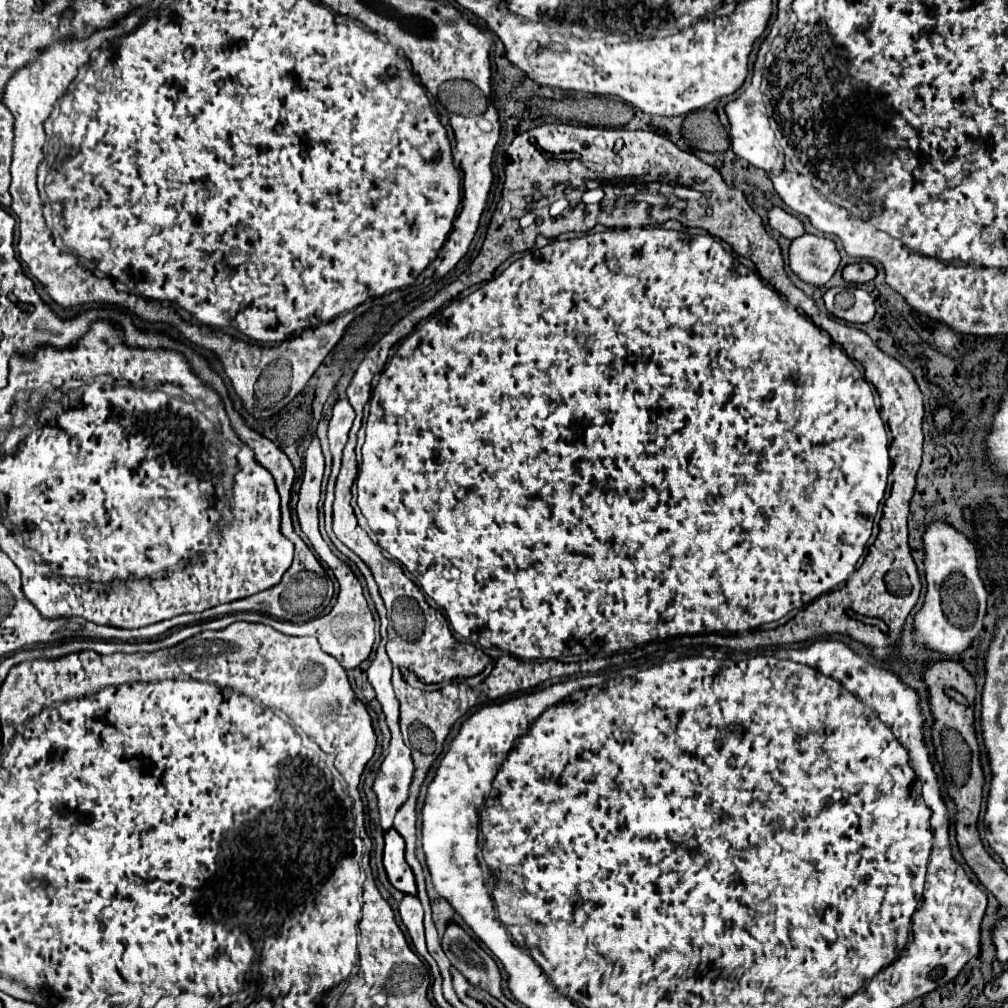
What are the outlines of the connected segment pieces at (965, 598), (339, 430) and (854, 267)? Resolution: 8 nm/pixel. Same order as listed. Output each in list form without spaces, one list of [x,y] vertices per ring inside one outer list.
[[[932,522],[924,534],[924,564],[928,592],[920,612],[914,616],[916,644],[924,650],[936,650],[948,658],[962,656],[984,628],[988,592],[978,574],[974,544],[946,522]]]
[[[346,398],[336,400],[334,410],[332,410],[332,418],[328,424],[328,440],[330,440],[330,452],[334,458],[334,466],[340,466],[342,450],[348,440],[352,420],[354,420],[354,408],[350,406],[350,402]]]
[[[856,262],[856,264],[848,264],[842,270],[842,276],[850,284],[864,284],[876,276],[876,268],[870,262]]]

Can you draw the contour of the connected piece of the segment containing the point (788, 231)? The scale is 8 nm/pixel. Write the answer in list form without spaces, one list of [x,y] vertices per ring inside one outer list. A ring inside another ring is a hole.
[[[772,208],[768,212],[768,218],[770,218],[770,226],[788,240],[794,240],[794,238],[804,234],[802,222],[794,214],[790,214],[790,212],[782,210],[782,208]]]

